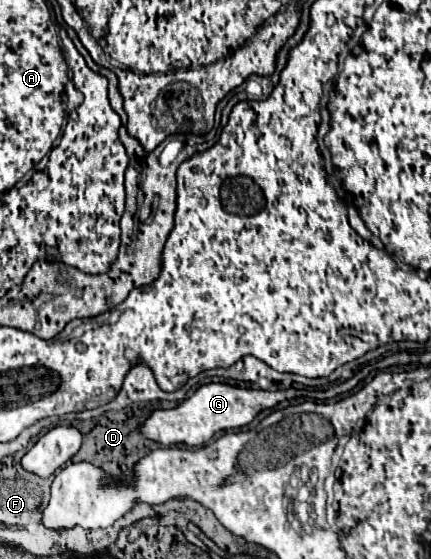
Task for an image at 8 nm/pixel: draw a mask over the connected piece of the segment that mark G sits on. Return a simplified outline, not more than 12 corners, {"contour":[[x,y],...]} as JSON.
{"contour":[[231,383],[201,385],[139,425],[165,447],[201,447],[291,399]]}

